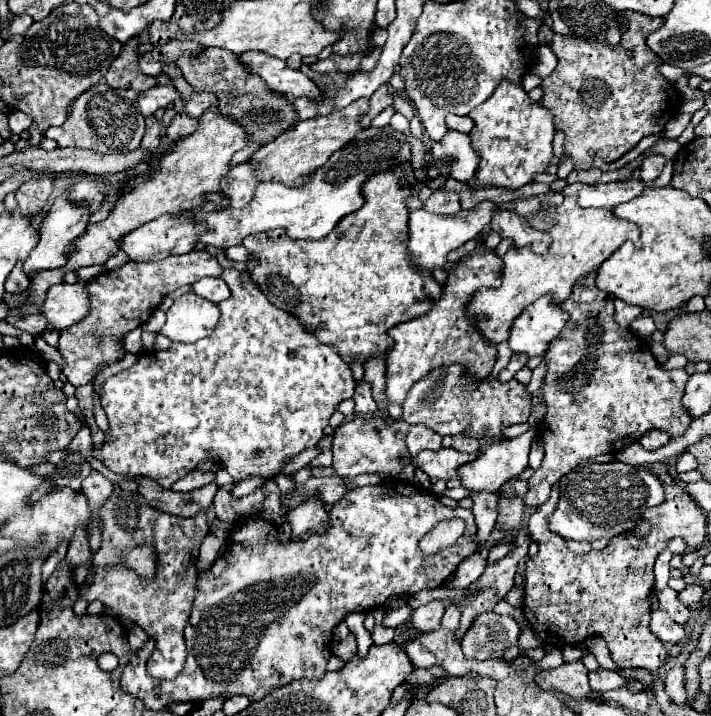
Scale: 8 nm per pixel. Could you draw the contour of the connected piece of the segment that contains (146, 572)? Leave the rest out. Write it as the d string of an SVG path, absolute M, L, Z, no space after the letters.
M148 546L134 548L124 554L124 564L128 568L136 570L144 578L152 578L154 570L156 570L156 556L154 556L152 548L148 548Z

